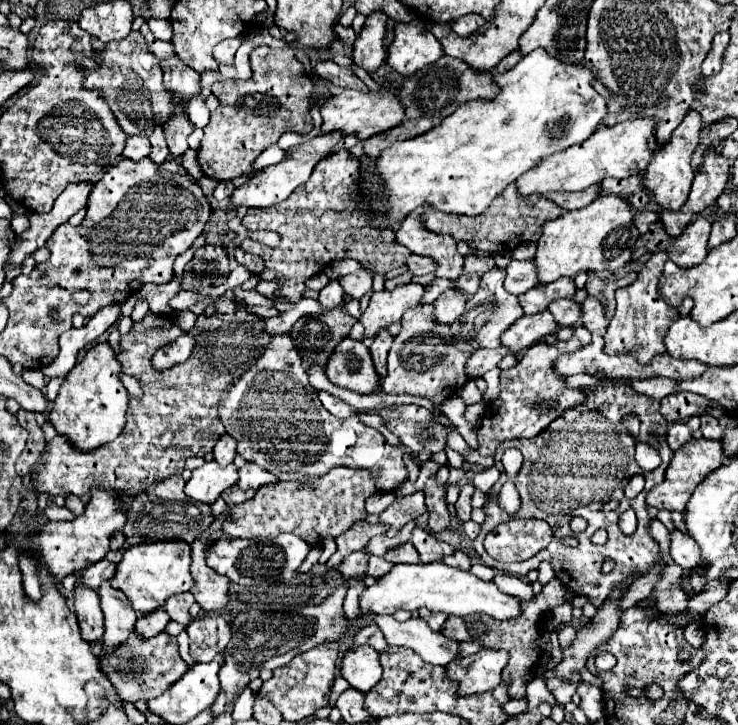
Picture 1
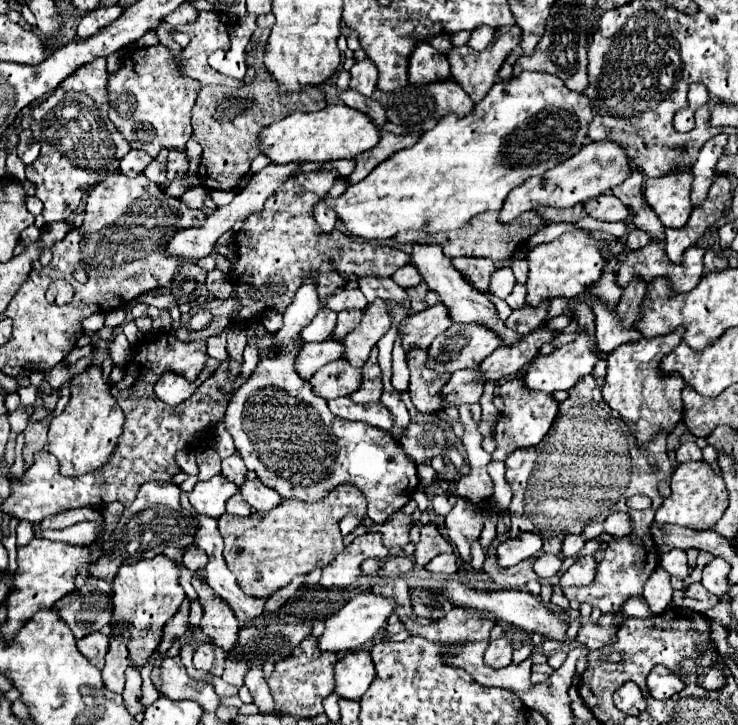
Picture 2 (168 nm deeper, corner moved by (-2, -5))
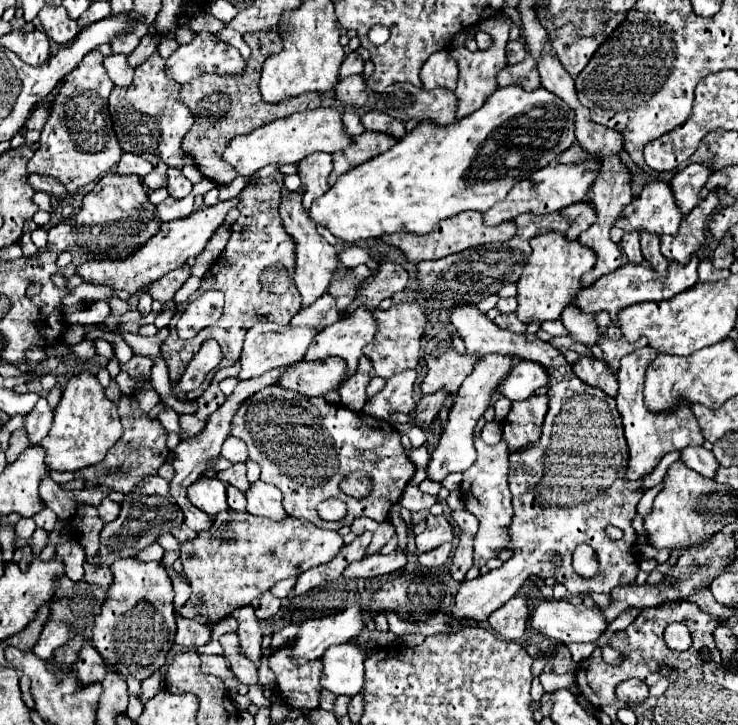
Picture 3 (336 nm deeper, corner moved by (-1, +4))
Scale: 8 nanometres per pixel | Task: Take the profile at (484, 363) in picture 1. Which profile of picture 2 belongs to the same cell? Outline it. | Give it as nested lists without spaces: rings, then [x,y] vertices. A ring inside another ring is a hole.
[[[480,370],[476,372],[454,372],[450,380],[442,386],[444,402],[450,406],[462,406],[462,404],[472,404],[478,402],[482,396],[480,388]]]

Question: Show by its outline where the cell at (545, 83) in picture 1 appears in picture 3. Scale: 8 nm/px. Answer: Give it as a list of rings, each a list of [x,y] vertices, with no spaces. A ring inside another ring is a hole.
[[[519,83],[499,87],[475,113],[445,127],[439,127],[435,121],[421,121],[411,133],[401,137],[395,147],[345,173],[327,193],[313,201],[311,219],[325,225],[345,243],[357,243],[399,231],[425,235],[441,219],[453,217],[461,211],[489,211],[495,203],[507,197],[515,183],[523,181],[533,171],[555,163],[573,143],[575,111],[571,111],[563,99],[551,95],[543,87],[535,91],[523,91]]]

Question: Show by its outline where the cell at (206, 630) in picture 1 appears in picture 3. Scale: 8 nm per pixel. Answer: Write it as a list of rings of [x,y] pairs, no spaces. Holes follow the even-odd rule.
[[[199,655],[201,657],[201,671],[203,673],[211,673],[215,677],[231,677],[233,673],[227,669],[225,657],[223,655]]]

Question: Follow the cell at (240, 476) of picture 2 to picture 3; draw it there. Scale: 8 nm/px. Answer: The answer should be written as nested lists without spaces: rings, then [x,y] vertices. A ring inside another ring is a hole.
[[[233,463],[229,469],[219,471],[217,477],[219,477],[221,481],[227,481],[229,485],[237,487],[237,489],[243,491],[243,493],[249,489],[249,481],[247,481],[247,477],[245,477],[245,463]]]

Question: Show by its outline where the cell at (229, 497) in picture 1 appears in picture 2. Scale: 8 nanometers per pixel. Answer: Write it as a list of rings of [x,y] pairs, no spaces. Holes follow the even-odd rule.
[[[234,494],[228,502],[226,502],[226,512],[234,514],[234,516],[250,516],[252,508],[248,508],[248,504],[244,502],[244,498],[240,494]]]

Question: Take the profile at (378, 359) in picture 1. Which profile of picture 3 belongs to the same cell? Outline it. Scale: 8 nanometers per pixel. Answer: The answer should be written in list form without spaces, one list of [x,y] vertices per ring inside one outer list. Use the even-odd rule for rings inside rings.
[[[363,355],[361,361],[359,361],[359,369],[357,373],[347,379],[347,383],[343,383],[339,387],[339,395],[341,395],[341,403],[347,407],[347,409],[353,409],[353,411],[359,411],[363,407],[363,403],[367,401],[367,385],[371,381],[371,361]]]

